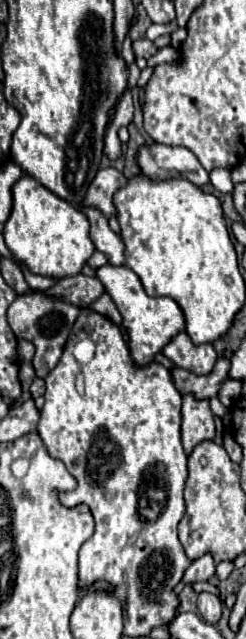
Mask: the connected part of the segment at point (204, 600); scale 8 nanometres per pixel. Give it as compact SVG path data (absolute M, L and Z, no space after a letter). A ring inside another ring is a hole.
M199 593L197 597L197 609L203 615L207 623L217 623L221 617L221 601L217 595L211 593Z

